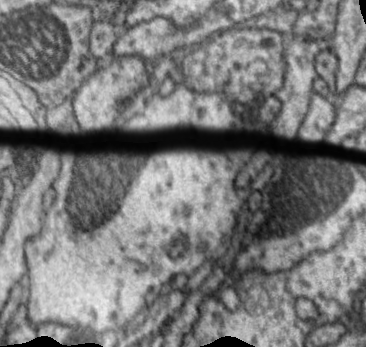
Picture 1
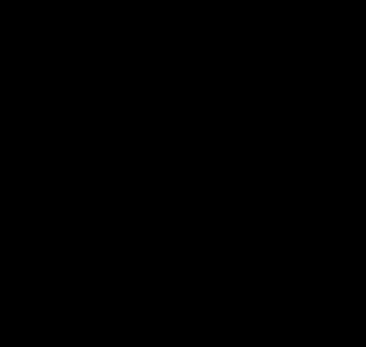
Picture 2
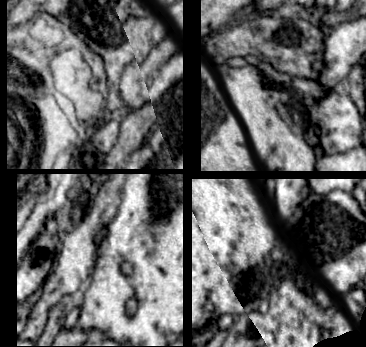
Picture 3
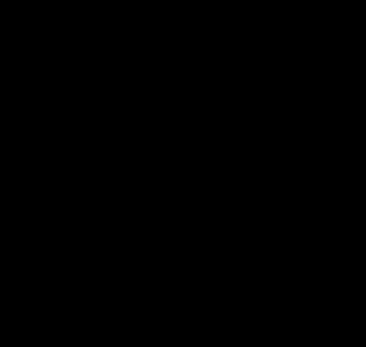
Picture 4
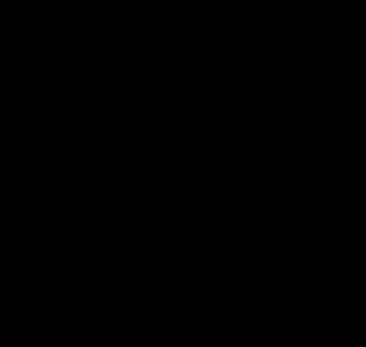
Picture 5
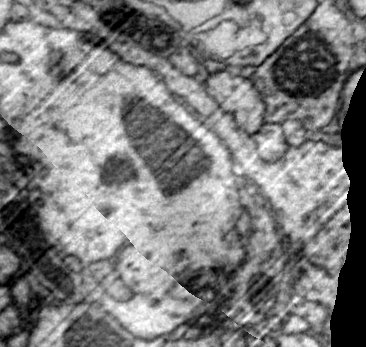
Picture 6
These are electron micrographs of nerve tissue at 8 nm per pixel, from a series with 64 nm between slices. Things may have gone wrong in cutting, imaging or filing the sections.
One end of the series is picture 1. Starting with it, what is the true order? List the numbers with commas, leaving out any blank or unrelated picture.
1, 3, 6

